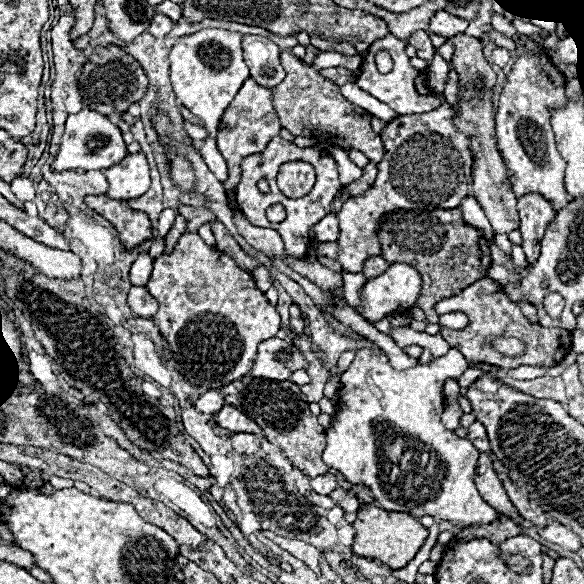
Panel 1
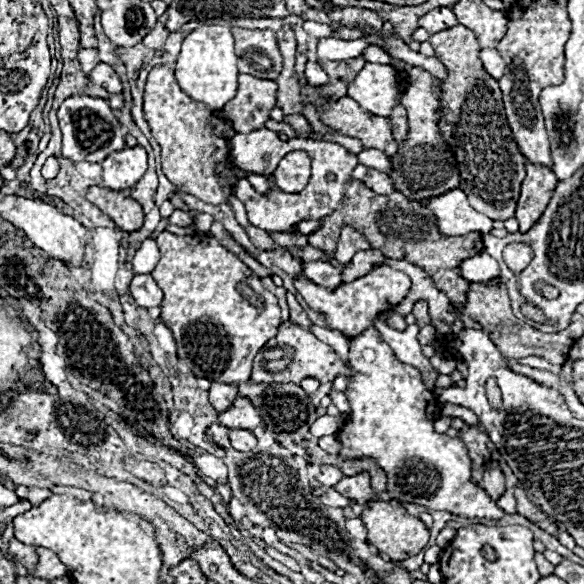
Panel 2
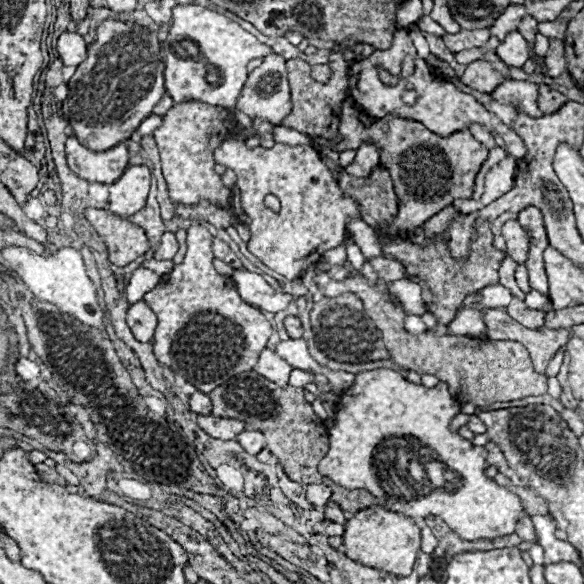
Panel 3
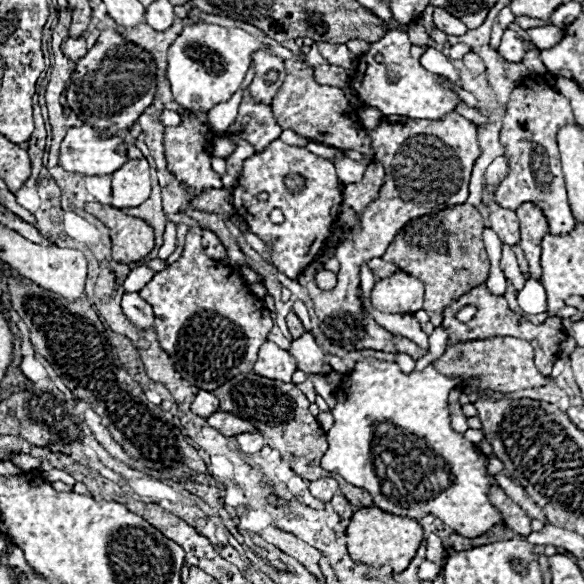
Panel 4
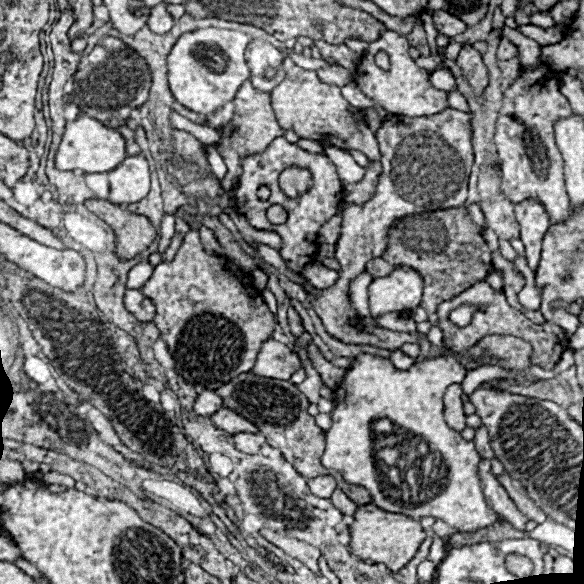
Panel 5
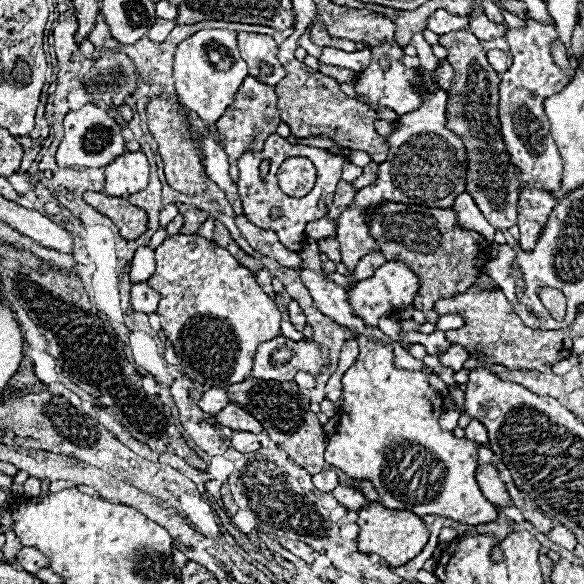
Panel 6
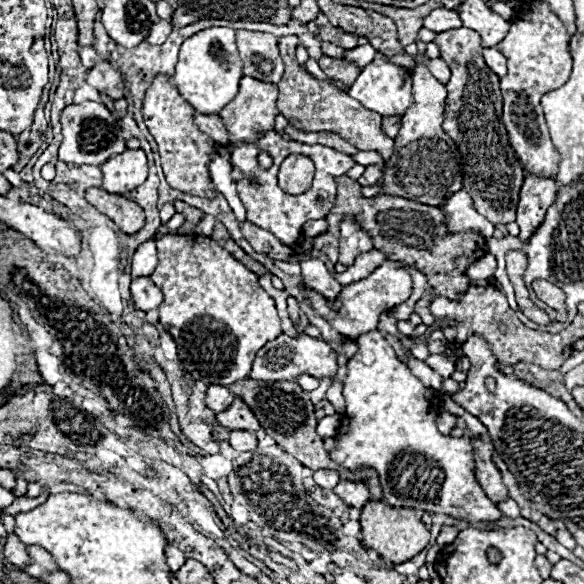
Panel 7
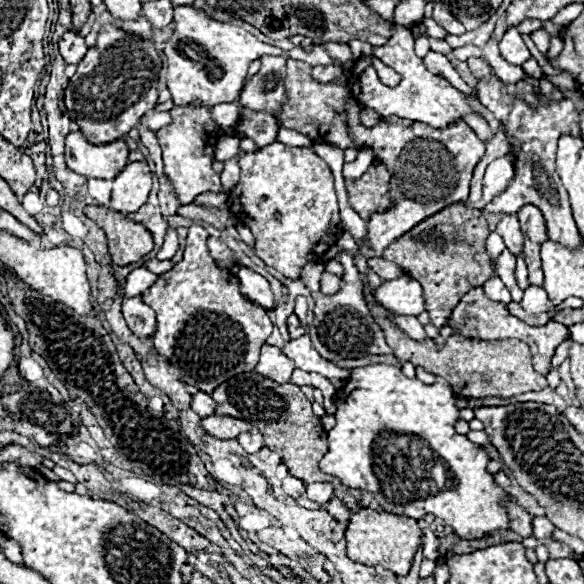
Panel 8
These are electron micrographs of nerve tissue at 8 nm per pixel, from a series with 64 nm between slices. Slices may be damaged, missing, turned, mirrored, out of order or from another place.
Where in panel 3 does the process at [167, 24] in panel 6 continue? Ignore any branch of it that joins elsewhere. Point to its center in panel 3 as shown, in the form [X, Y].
[161, 11]

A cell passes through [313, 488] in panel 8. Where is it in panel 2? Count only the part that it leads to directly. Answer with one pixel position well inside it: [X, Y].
[328, 476]

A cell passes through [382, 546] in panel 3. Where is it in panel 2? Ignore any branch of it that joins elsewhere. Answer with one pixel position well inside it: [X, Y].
[392, 529]

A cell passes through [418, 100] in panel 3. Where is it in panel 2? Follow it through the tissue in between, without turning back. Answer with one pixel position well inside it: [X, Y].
[376, 89]

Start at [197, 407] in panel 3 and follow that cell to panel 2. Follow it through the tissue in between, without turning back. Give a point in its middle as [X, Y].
[222, 395]

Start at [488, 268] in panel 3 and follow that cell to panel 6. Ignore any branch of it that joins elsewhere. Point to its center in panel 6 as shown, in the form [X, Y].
[448, 258]

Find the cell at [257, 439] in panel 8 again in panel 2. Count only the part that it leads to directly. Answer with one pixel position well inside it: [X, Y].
[243, 441]

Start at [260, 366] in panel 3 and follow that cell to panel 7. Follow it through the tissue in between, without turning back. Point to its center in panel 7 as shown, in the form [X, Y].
[285, 359]

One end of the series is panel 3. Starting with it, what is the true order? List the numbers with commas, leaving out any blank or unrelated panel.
3, 8, 4, 5, 1, 6, 7, 2

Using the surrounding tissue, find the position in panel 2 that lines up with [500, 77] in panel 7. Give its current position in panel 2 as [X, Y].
[500, 77]

